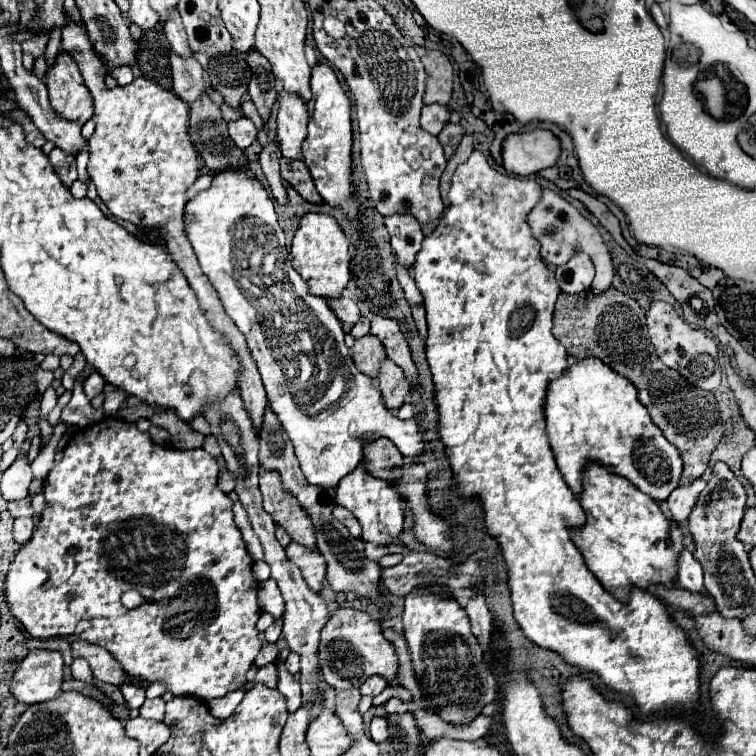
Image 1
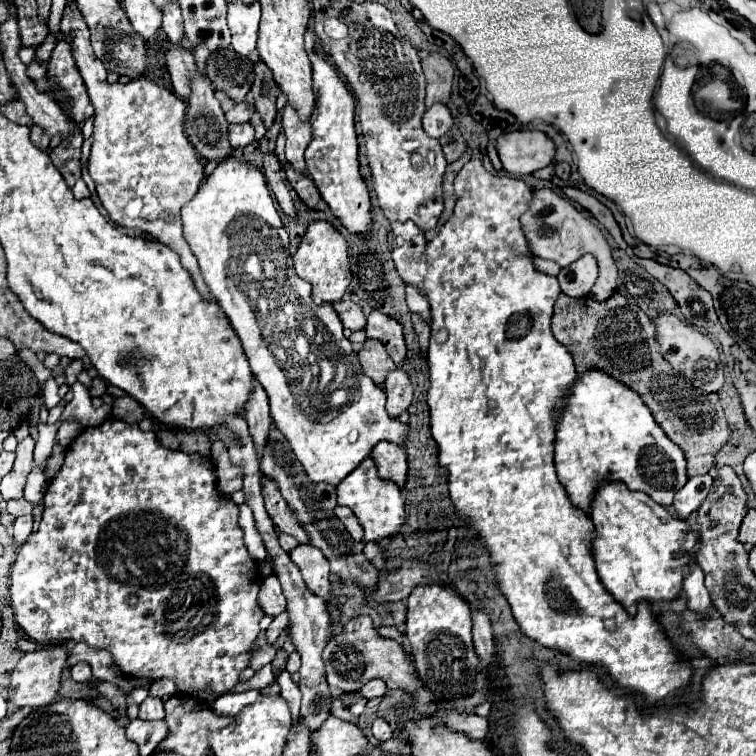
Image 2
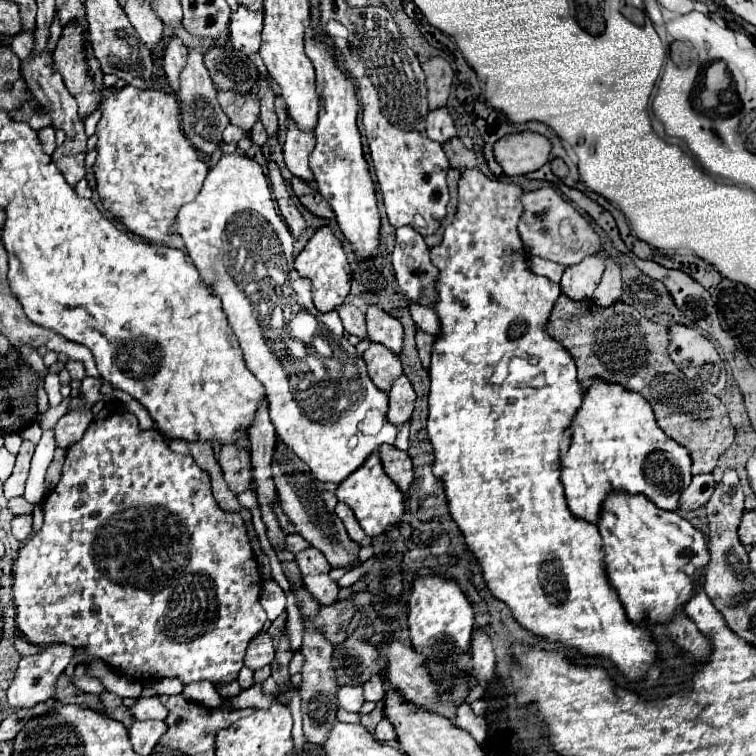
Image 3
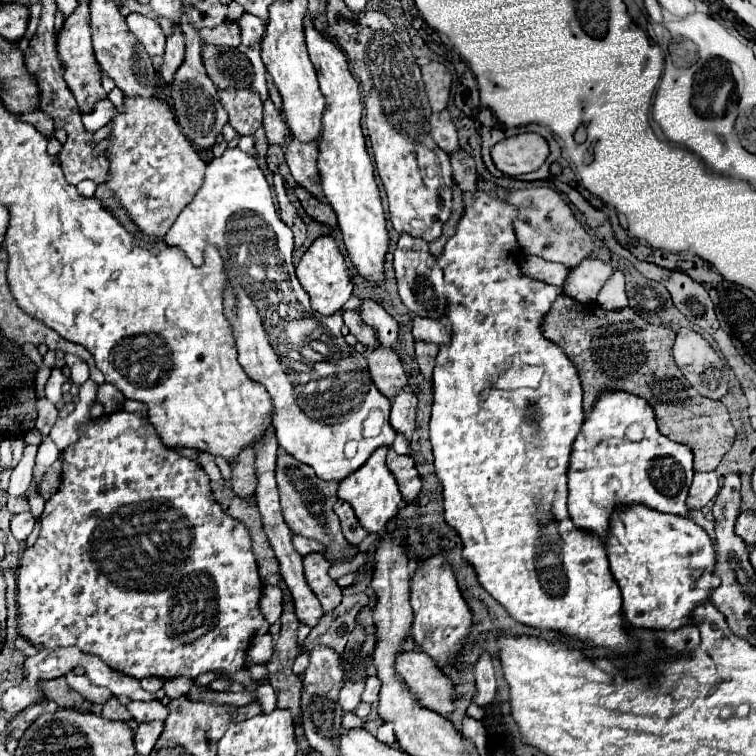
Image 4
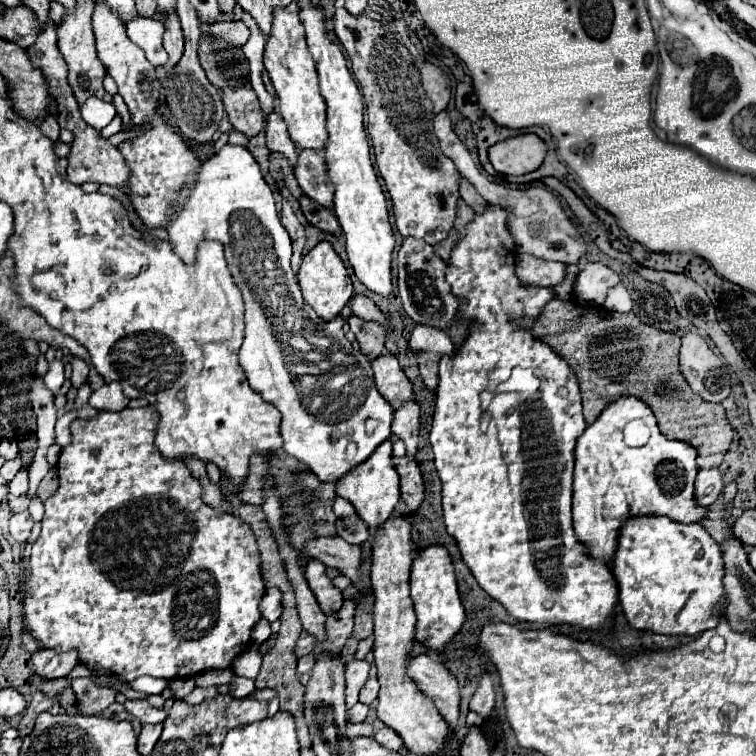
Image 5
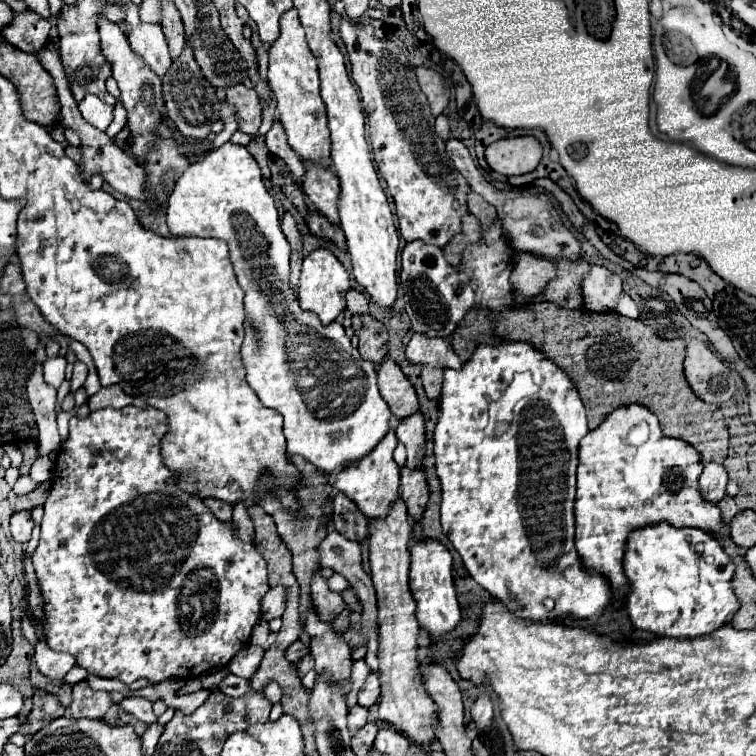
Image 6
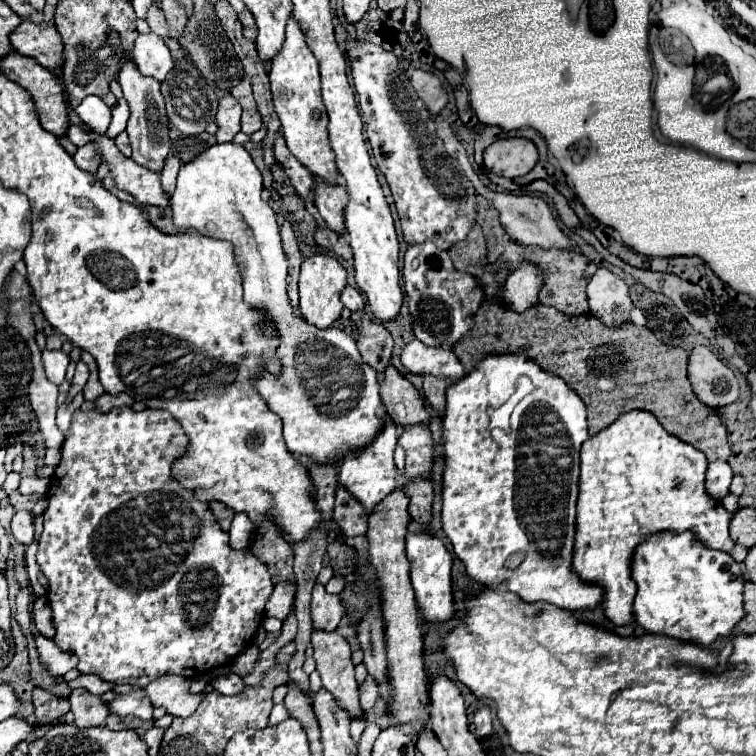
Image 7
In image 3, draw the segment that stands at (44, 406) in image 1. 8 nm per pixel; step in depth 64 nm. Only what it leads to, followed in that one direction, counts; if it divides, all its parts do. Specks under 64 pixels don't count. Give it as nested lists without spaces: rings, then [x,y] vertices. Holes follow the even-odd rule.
[[[50,372],[50,374],[46,376],[44,388],[46,388],[46,394],[48,394],[48,398],[50,398],[50,406],[58,406],[58,404],[62,402],[62,396],[60,396],[60,378],[58,378],[58,374]]]

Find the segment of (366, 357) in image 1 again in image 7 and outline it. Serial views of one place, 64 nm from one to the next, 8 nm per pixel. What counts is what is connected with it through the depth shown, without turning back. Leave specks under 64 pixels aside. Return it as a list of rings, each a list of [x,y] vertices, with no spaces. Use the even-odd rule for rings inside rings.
[[[388,366],[384,372],[384,382],[380,384],[380,398],[388,416],[404,428],[414,424],[428,426],[432,420],[418,390],[394,366]]]

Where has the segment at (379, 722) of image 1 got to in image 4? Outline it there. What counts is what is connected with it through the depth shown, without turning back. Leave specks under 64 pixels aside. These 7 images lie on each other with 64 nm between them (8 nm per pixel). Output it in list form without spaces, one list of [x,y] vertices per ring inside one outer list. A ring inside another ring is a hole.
[[[384,722],[380,728],[378,728],[378,734],[376,734],[376,738],[380,740],[380,742],[384,742],[384,744],[388,744],[388,746],[392,746],[394,742],[396,742],[396,736],[394,736],[394,730],[392,730],[392,726],[388,724],[388,722]]]

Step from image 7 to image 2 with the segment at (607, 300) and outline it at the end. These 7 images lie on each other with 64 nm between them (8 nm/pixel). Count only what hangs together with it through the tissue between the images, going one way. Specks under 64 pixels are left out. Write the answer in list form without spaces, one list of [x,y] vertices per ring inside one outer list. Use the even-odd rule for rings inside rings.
[[[590,254],[582,256],[578,262],[572,262],[570,266],[562,268],[558,274],[562,292],[572,298],[588,296],[596,278],[598,278],[598,262]]]

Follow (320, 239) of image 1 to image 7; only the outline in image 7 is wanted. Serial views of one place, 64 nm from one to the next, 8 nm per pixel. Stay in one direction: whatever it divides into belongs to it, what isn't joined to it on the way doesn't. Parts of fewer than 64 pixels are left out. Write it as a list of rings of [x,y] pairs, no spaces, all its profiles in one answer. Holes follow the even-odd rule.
[[[310,256],[302,262],[300,270],[300,312],[308,324],[314,324],[316,328],[330,328],[338,318],[344,308],[340,302],[340,292],[346,286],[346,270],[344,266],[330,258],[330,256]]]

